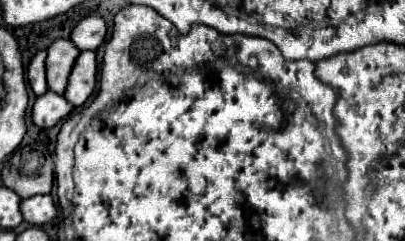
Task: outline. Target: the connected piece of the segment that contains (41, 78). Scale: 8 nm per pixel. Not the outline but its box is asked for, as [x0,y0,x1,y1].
[26,51,48,95]

